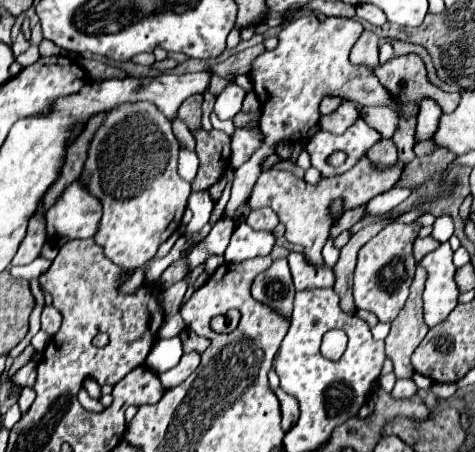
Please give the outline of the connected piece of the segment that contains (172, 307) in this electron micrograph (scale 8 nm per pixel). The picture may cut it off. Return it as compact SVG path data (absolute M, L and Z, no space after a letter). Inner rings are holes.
M180 280L180 282L172 284L170 288L162 290L162 294L160 294L160 304L162 304L162 308L164 308L166 314L168 314L168 312L170 312L170 314L178 312L186 290L188 290L188 280Z

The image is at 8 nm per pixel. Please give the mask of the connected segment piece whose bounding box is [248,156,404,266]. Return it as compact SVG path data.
M366 156L356 162L356 166L352 166L352 170L340 174L340 176L330 176L330 178L322 178L318 184L306 184L302 178L296 178L292 172L286 170L278 170L278 168L270 168L264 170L262 176L258 178L252 196L248 200L248 204L254 208L272 208L280 222L286 226L286 240L292 240L294 244L302 244L304 246L304 254L312 264L324 264L322 260L322 248L328 240L328 232L334 224L334 212L332 212L332 202L334 200L342 200L342 210L340 214L344 214L346 210L352 208L360 208L364 204L368 204L374 196L390 190L400 174L404 170L402 162L394 162L392 166L374 166Z

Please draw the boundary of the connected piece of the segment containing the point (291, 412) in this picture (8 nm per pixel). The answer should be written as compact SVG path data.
M278 388L278 390L276 390L276 396L278 396L278 400L280 400L282 426L284 426L284 430L290 430L290 428L296 424L298 416L300 416L300 410L298 410L298 400L296 400L294 396L286 394L282 388Z

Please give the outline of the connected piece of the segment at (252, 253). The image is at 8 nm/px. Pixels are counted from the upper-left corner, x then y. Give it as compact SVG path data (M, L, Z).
M244 222L236 226L224 258L226 262L242 262L242 260L250 260L256 256L268 256L274 248L274 242L276 238L273 234L256 232Z

